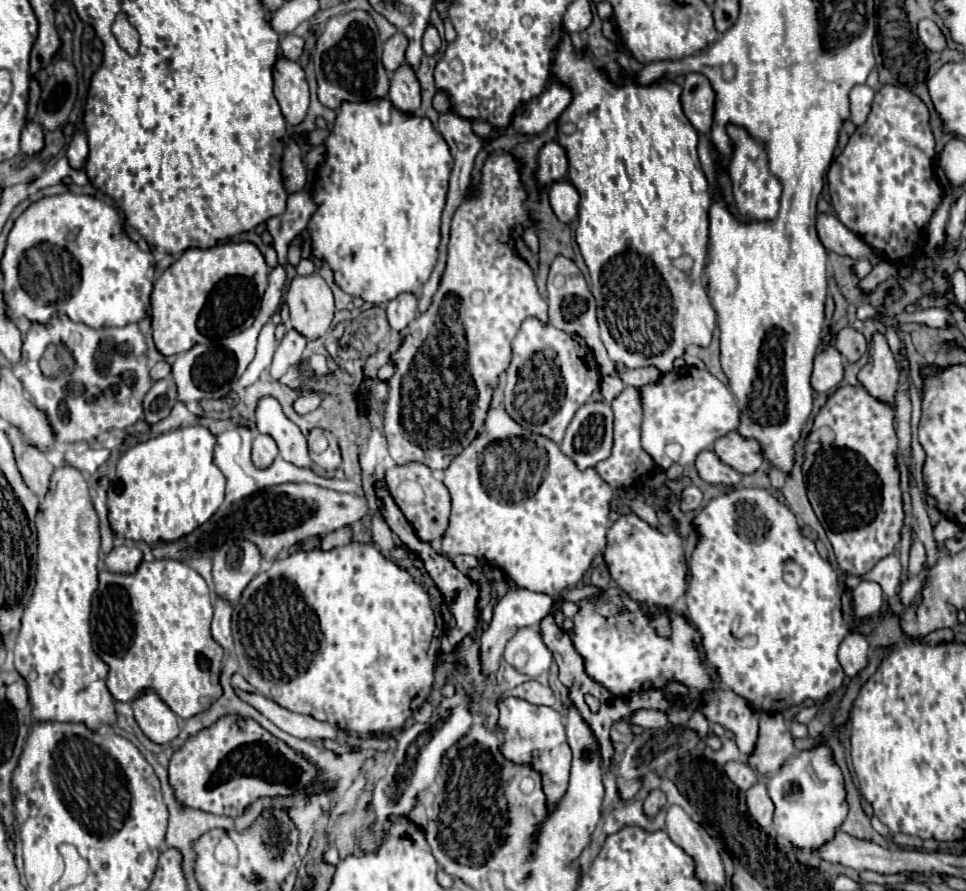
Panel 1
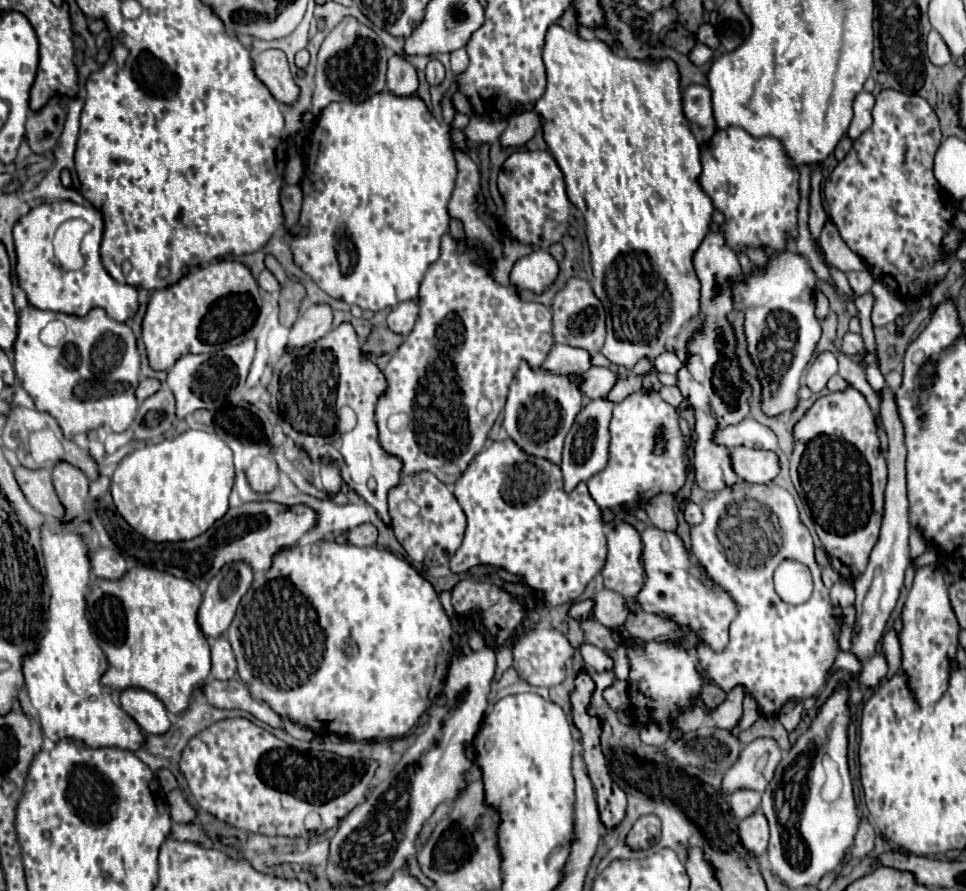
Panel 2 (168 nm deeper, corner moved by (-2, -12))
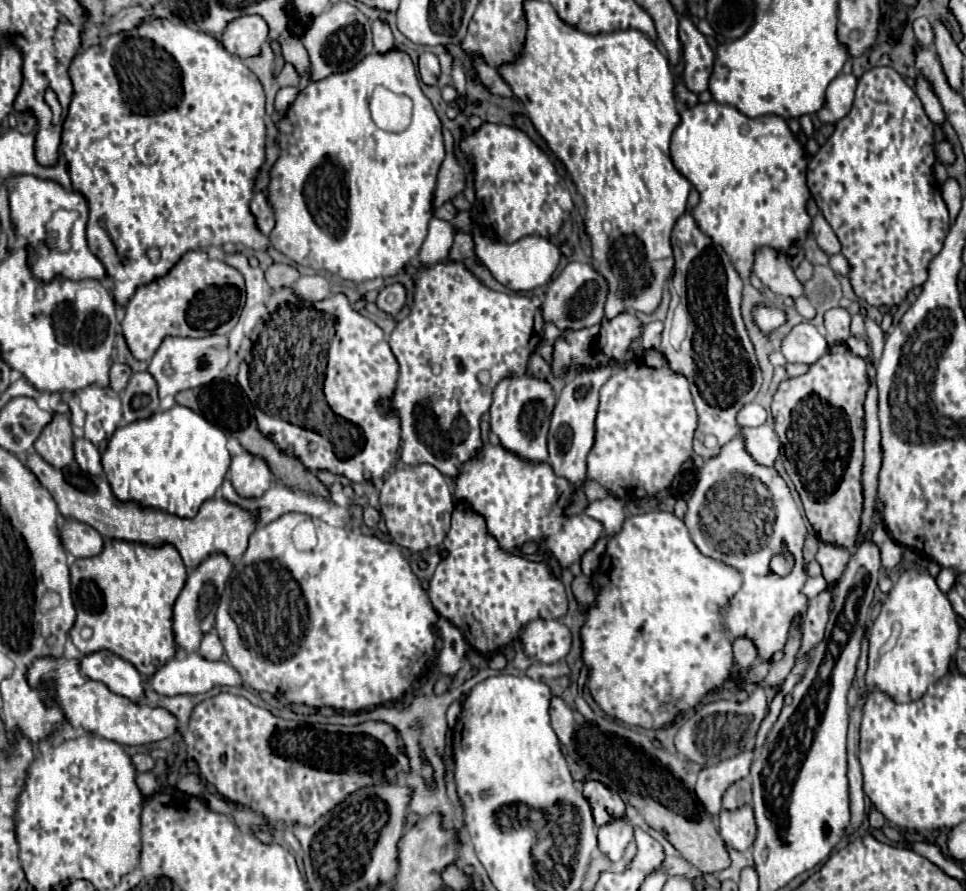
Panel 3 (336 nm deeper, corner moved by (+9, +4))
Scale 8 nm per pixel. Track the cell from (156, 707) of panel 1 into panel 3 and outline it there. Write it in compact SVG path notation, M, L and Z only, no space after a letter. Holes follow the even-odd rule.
M101 650L95 654L83 656L81 672L89 676L91 680L103 682L111 692L121 694L135 704L141 704L145 698L143 680L137 668L131 662L115 656L109 650Z

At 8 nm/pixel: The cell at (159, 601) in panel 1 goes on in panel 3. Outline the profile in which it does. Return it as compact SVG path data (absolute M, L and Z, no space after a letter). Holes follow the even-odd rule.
M105 540L105 548L99 556L75 560L71 566L71 596L77 610L71 640L81 654L93 654L109 650L119 658L131 662L143 676L153 676L169 658L175 658L177 644L173 636L173 604L181 594L187 580L185 564L173 546L151 548L145 544L133 544L123 540ZM83 628L91 628L91 638L81 638Z

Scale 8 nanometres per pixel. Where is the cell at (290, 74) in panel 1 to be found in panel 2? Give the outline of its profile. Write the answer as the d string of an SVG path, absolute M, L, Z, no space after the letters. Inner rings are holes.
M276 48L264 50L252 56L252 62L254 62L256 78L268 86L268 90L278 102L292 104L298 98L300 90L292 80L286 54L282 50L276 50Z

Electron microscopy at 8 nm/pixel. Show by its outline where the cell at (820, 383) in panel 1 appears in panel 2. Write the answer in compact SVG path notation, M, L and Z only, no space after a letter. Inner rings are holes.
M820 352L814 362L810 364L810 368L806 370L806 386L812 392L820 392L826 388L826 382L830 376L834 376L838 372L838 362L836 356L832 352Z

